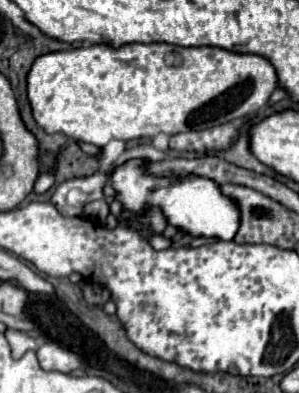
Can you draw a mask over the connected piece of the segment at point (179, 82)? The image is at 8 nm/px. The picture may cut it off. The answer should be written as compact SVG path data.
M132 42L132 44L124 44L120 48L112 48L108 44L92 44L92 46L84 46L84 48L68 48L68 50L60 50L60 52L48 52L44 56L38 56L32 62L32 68L28 70L26 76L26 92L28 92L28 102L32 108L32 116L36 120L36 124L48 132L62 132L68 138L76 140L76 142L90 142L96 144L100 148L104 148L110 140L132 140L132 138L154 138L156 134L180 134L180 132L190 132L190 130L206 130L212 126L220 126L224 122L230 122L234 118L242 118L246 114L258 112L262 106L266 106L270 94L276 90L278 86L278 78L276 72L272 68L272 64L256 54L236 54L236 52L228 52L222 48L210 48L210 46L200 46L200 48L182 48L182 46L174 46L174 44L166 44L166 42L152 42L152 44L140 44L140 42Z

